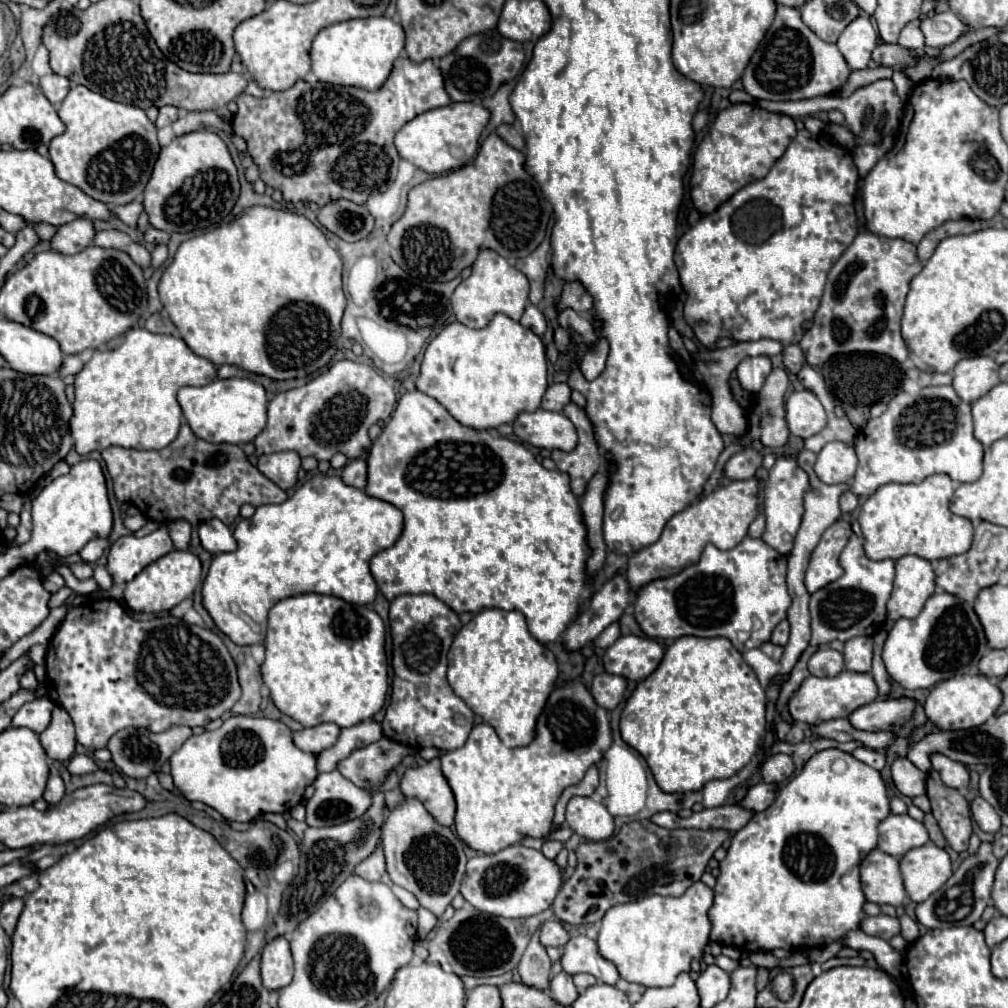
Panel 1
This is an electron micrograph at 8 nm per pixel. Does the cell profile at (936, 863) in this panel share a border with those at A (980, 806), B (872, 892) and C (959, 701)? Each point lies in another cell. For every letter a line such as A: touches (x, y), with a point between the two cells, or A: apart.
A: apart
B: touches (903, 880)
C: apart

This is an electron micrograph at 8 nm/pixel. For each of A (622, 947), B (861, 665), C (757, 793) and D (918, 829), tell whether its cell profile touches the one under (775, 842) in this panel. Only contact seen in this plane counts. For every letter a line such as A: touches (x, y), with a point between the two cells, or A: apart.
A: touches (708, 915)
B: apart
C: touches (772, 803)
D: touches (877, 830)

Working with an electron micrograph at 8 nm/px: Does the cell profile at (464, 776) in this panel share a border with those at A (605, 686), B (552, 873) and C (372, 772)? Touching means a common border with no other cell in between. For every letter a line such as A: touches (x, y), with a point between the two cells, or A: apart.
A: touches (596, 701)
B: touches (499, 850)
C: apart

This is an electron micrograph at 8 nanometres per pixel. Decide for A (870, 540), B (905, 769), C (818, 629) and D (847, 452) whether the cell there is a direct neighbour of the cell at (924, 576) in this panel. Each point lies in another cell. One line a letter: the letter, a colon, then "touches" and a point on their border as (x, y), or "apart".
A: touches (916, 555)
B: apart
C: touches (891, 590)
D: apart

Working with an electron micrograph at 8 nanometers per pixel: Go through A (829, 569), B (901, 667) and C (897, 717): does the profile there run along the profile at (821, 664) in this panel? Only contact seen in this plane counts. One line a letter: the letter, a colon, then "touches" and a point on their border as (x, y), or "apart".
A: apart
B: apart
C: apart

